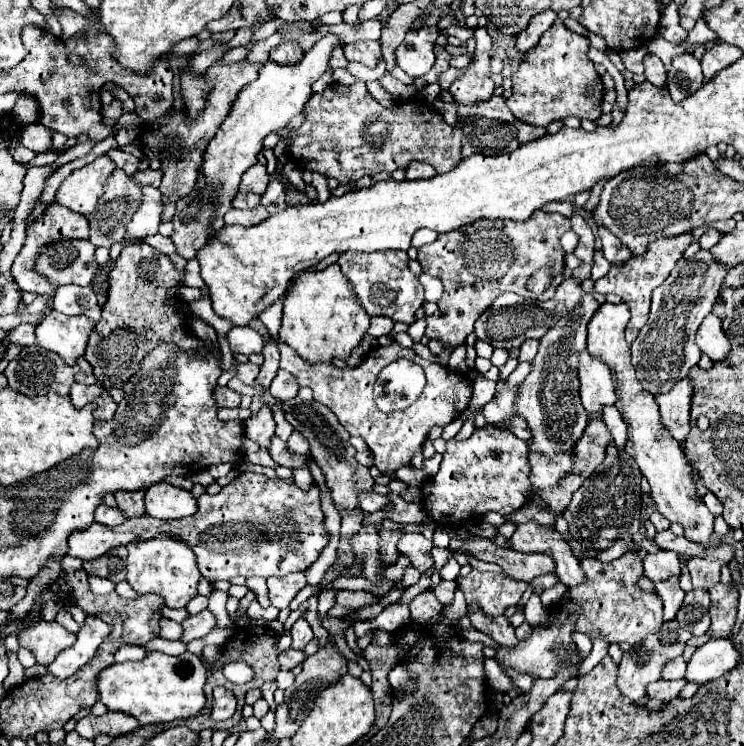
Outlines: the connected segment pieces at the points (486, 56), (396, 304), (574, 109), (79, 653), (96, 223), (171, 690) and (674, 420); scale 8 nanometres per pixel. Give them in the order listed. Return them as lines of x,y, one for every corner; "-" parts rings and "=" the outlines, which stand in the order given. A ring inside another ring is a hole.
486,29
474,31
476,49
472,53
472,63
464,69
464,75
454,81
448,89
452,99
460,105
476,105
480,101
488,101
494,93
494,81
490,79
490,51
492,39
=
346,251
340,255
338,265
342,273
354,283
354,291
358,301
364,305
368,315
384,315
394,321
414,323
414,313
424,303
424,287
418,277
408,269
408,253
406,251
374,251
374,253
356,253
=
556,19
554,25
542,33
538,45
526,53
520,69
512,75
512,95
506,99
514,117
536,127
548,127
552,121
564,121
570,115
578,119
596,121
602,115
600,103
604,97
604,85
588,59
590,41
586,35
576,35
564,27
564,21
=
86,617
84,627
78,631
76,643
62,651
58,659
54,659
54,663
48,665
48,673
58,679
74,675
84,663
88,663
94,657
94,653
98,651
100,643
106,639
108,633
110,627
100,617
=
114,169
96,213
86,217
90,223
90,243
110,249
114,243
124,241
126,223
130,223
134,211
140,207
140,197
140,187
122,169
=
146,653
142,661
136,663
114,663
98,673
98,695
100,701
106,705
108,711
122,711
140,721
140,725
152,723
170,723
176,719
190,719
202,713
206,697
204,697
204,683
206,683
206,669
200,657
192,653
184,653
178,657
170,657
164,653
=
688,379
678,381
670,393
656,395
662,425
670,431
670,435
678,443
686,441
690,431
690,403
692,403
690,397
692,397
692,385

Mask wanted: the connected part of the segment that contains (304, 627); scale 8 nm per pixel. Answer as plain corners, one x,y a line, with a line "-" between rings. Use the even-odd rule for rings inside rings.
298,619
292,625
290,635
292,635
292,649
304,649
312,641
312,637
314,637
314,633
312,633
312,629
310,629
306,619

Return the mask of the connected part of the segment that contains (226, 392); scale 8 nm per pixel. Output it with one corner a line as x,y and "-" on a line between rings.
216,387
214,391
214,399
218,403
218,407
238,407
240,405
240,395
230,391
228,387

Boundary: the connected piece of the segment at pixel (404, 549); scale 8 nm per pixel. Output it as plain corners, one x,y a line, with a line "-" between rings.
404,533
398,541
398,551
410,559
416,569
430,569
432,559
432,541
420,533

